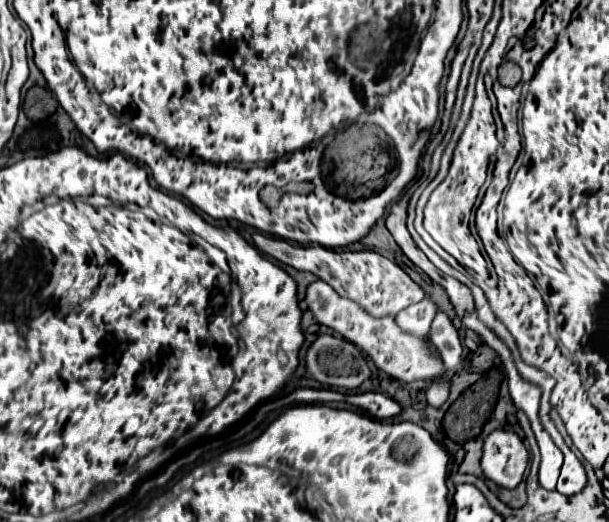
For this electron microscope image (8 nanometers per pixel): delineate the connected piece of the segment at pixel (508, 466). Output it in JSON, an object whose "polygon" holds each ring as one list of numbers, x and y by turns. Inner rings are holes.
{"polygon":[[492,431,484,441,482,471,498,487,514,489,528,467,528,451,512,431]]}

